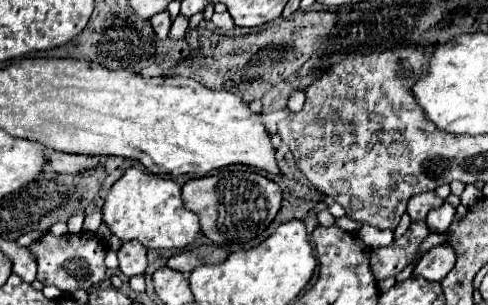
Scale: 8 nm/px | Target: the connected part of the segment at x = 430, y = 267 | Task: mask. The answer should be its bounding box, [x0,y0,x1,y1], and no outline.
[413,244,455,282]

